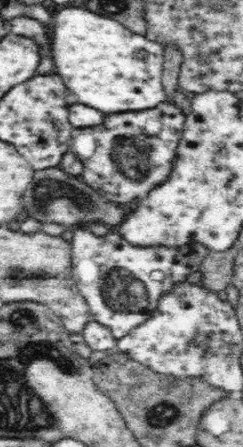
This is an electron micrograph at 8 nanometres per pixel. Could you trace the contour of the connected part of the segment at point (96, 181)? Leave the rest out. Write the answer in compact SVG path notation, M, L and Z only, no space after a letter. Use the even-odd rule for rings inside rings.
M163 102L157 108L147 109L146 112L115 113L111 117L105 117L105 121L99 127L74 128L68 151L73 152L84 166L81 178L88 186L99 191L103 199L108 203L131 203L135 197L143 199L155 187L170 180L174 173L185 120L186 115L183 111L177 109L175 103L167 102Z

